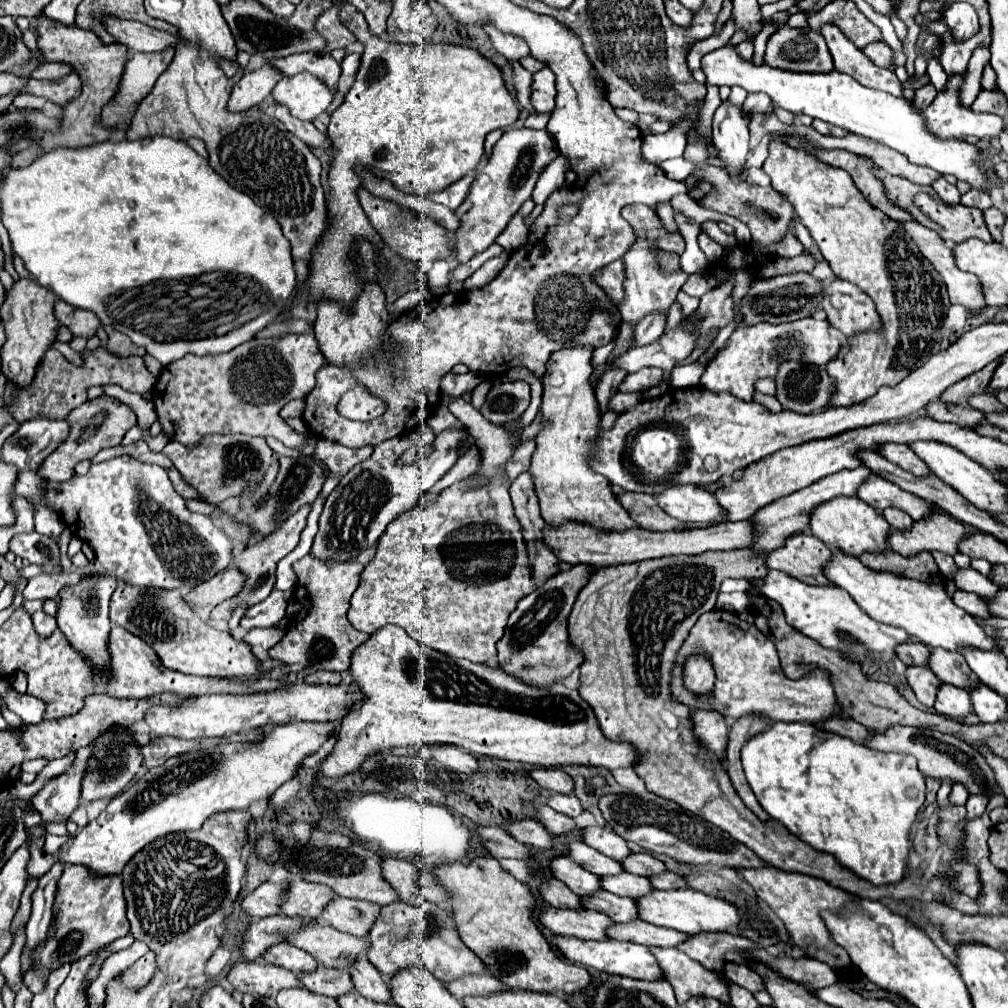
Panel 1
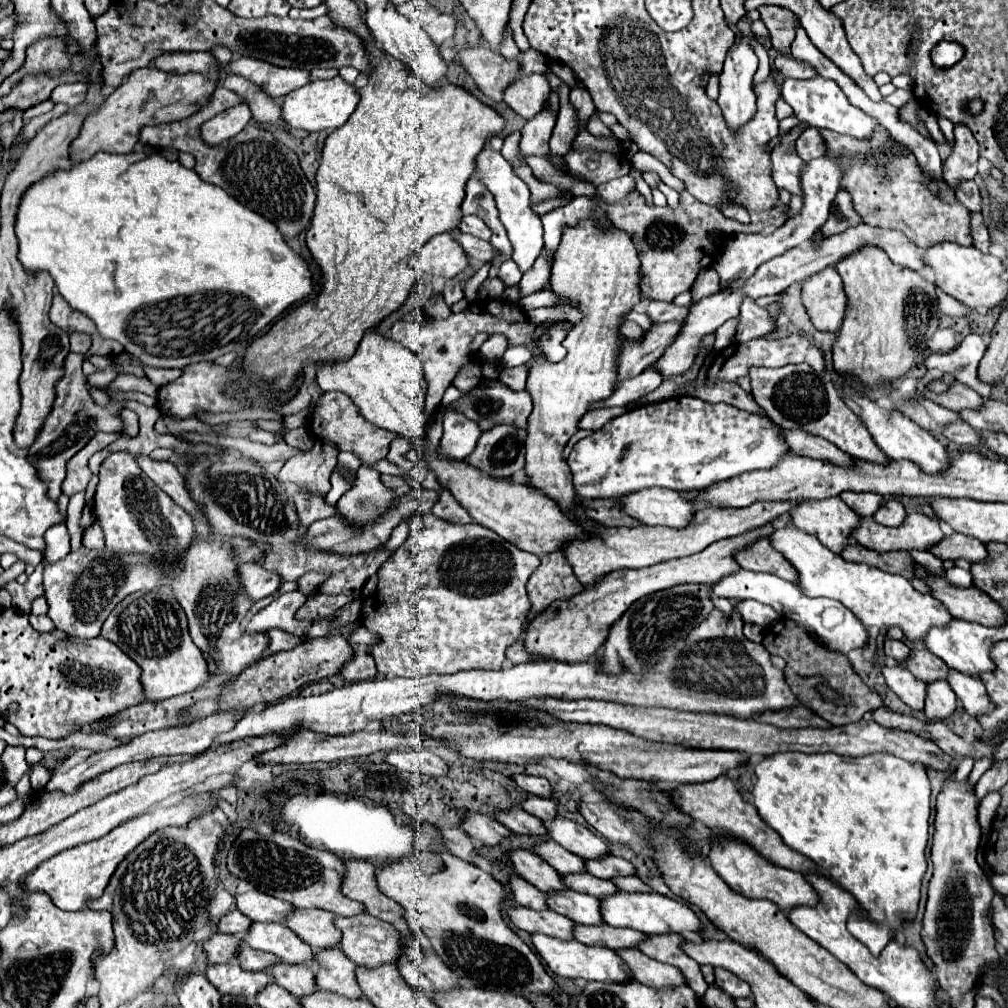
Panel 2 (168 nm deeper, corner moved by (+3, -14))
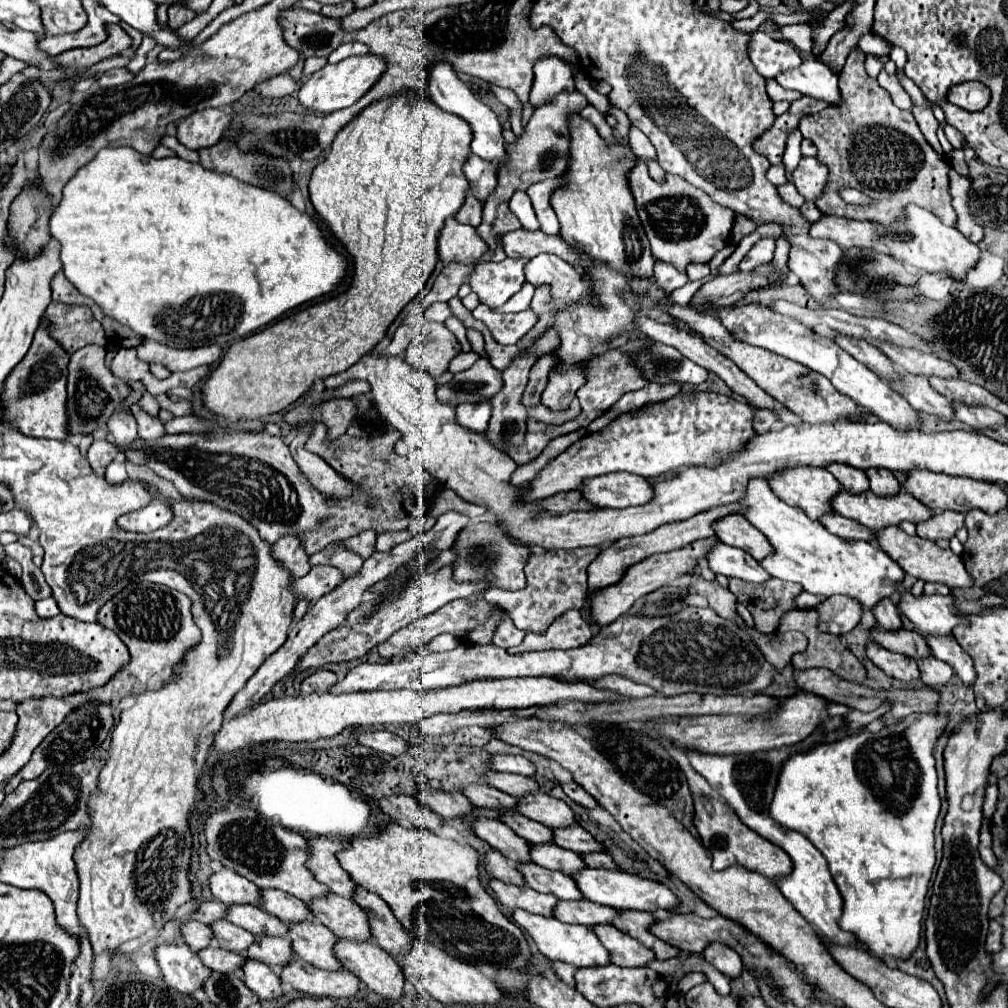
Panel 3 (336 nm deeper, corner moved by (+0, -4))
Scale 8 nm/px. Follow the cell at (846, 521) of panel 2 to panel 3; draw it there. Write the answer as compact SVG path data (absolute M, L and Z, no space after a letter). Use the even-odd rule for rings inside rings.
M786 468L768 478L772 492L790 506L802 508L812 520L832 512L832 498L842 490L826 468Z

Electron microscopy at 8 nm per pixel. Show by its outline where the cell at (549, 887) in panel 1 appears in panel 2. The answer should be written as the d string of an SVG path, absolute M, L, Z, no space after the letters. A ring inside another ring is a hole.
M511 876L511 890L517 904L527 906L531 910L547 910L547 894L531 886L527 880L519 876Z

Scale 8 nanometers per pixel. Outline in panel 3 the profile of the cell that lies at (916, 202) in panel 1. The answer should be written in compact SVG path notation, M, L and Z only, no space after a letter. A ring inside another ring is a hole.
M852 48L846 58L840 72L842 104L828 106L816 114L806 114L800 120L802 136L814 142L818 148L818 162L828 166L828 182L822 196L816 200L816 206L822 214L892 224L902 218L906 204L916 204L936 214L942 224L954 226L956 212L950 204L952 198L948 192L948 164L940 160L926 142L912 112L894 106L890 94L876 80L866 76L864 58L866 54L860 48ZM840 188L856 188L872 198L874 204L846 204L838 196Z

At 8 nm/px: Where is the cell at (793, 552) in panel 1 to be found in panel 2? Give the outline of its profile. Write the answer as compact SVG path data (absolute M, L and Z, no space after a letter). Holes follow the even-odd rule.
M761 538L751 548L737 552L735 560L739 562L741 568L751 572L769 572L791 582L799 578L799 574L795 574L795 568L787 564L787 558L783 558L783 554L779 554L771 546L771 542L767 542L767 538Z

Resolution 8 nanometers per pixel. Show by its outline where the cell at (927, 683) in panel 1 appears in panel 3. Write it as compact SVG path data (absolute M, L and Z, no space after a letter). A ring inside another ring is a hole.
M870 642L866 646L866 656L892 678L898 678L902 682L916 682L920 678L916 660L896 654L896 652L890 652L890 650L878 646L876 642Z

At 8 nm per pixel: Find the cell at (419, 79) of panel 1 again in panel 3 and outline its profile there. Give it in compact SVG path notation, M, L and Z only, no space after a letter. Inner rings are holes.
M416 94L378 100L362 110L332 142L330 154L322 160L310 178L310 200L332 234L354 258L352 286L336 298L308 306L294 316L234 342L220 364L202 386L202 404L214 416L226 418L228 428L238 420L258 420L284 412L318 378L340 374L368 354L396 320L400 310L424 288L438 262L438 236L444 220L454 216L464 204L468 180L462 164L470 154L472 130L468 124L444 112L434 102L424 102Z

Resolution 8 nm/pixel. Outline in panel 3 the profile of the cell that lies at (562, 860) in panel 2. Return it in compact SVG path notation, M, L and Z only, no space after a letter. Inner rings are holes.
M502 812L500 820L510 826L518 836L522 836L524 840L536 842L536 844L544 844L544 842L552 842L552 830L540 822L534 822L522 814L514 814L514 812Z

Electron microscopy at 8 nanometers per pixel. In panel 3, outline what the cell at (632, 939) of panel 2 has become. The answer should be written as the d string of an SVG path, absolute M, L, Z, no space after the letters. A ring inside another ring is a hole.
M560 900L558 908L554 908L554 916L560 922L570 922L570 924L584 924L584 926L596 926L596 924L608 924L616 912L610 906L600 906L590 900Z

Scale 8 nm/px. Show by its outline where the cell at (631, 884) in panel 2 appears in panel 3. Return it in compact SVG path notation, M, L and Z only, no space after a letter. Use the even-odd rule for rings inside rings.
M588 852L586 856L582 856L582 860L586 860L586 864L590 868L610 868L610 870L616 870L618 868L614 864L614 860L608 854L604 854L604 852L594 852L594 854Z

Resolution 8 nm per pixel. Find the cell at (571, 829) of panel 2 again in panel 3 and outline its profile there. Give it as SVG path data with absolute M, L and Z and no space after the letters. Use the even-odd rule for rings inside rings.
M532 792L530 796L518 798L518 812L530 820L536 820L548 828L560 828L574 824L574 812L558 798L544 792Z

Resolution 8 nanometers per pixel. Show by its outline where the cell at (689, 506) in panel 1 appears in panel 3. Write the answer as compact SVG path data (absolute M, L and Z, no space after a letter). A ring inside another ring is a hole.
M604 474L586 478L580 488L582 496L598 508L628 508L652 500L652 484L636 474Z

